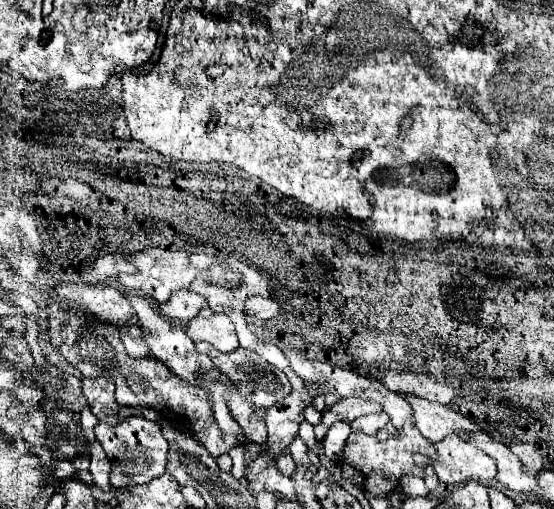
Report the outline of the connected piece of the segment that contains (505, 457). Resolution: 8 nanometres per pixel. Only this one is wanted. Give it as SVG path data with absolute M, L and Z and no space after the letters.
M476 432L476 434L458 434L460 438L474 442L480 450L484 450L484 454L488 454L490 458L494 458L498 472L496 472L496 480L514 490L514 492L534 492L538 488L536 480L526 474L522 470L520 460L510 452L508 446L504 446L502 442L494 440L492 436L488 436L486 432Z

